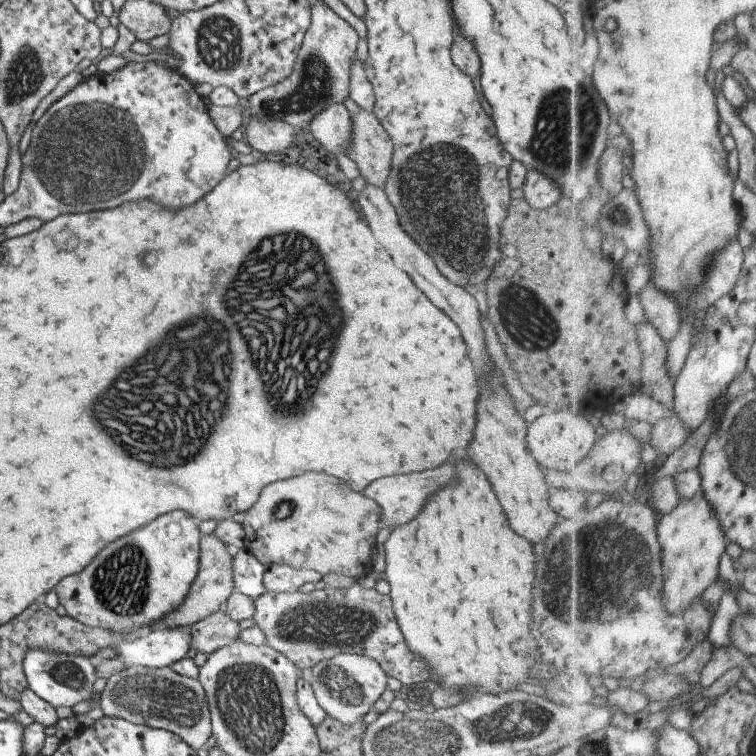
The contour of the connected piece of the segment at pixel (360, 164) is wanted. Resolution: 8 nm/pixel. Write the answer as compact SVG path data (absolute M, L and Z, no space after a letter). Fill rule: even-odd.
M360 110L356 115L351 114L351 117L353 118L353 141L346 153L347 160L356 166L368 185L384 190L391 173L393 159L393 142L390 135L384 130L374 113Z

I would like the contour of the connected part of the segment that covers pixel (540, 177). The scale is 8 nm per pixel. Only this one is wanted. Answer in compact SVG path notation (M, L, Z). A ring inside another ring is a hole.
M527 169L523 189L528 204L538 210L552 210L553 206L563 200L563 192L559 184L542 171Z

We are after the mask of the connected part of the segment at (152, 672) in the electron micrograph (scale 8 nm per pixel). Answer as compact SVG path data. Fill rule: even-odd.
M133 666L115 673L108 678L100 694L100 704L104 715L168 730L180 736L196 752L205 748L211 736L210 710L204 686L199 679L182 677L170 667L152 669Z

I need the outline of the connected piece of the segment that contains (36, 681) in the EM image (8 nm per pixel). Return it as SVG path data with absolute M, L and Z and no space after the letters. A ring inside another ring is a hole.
M32 648L22 660L22 670L30 690L54 708L65 706L73 708L84 700L94 698L94 682L97 680L97 664L83 655L48 652L42 648Z

